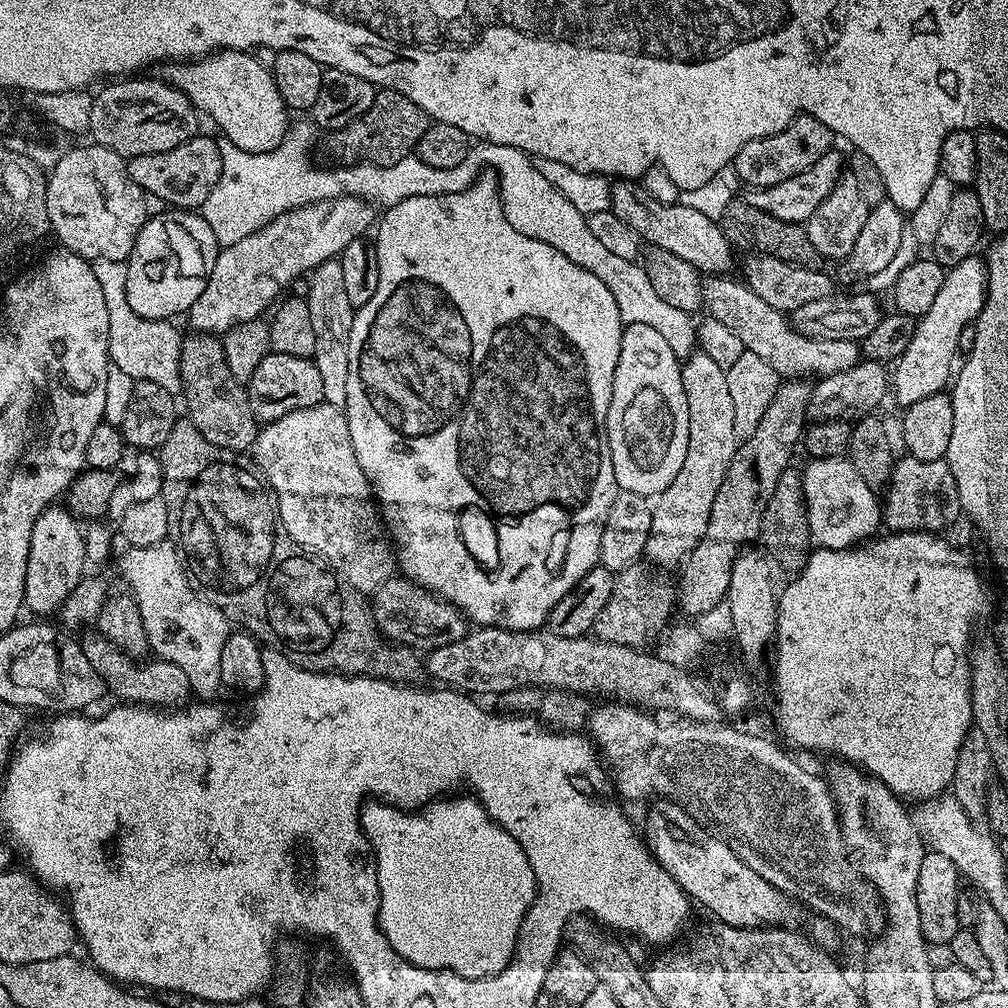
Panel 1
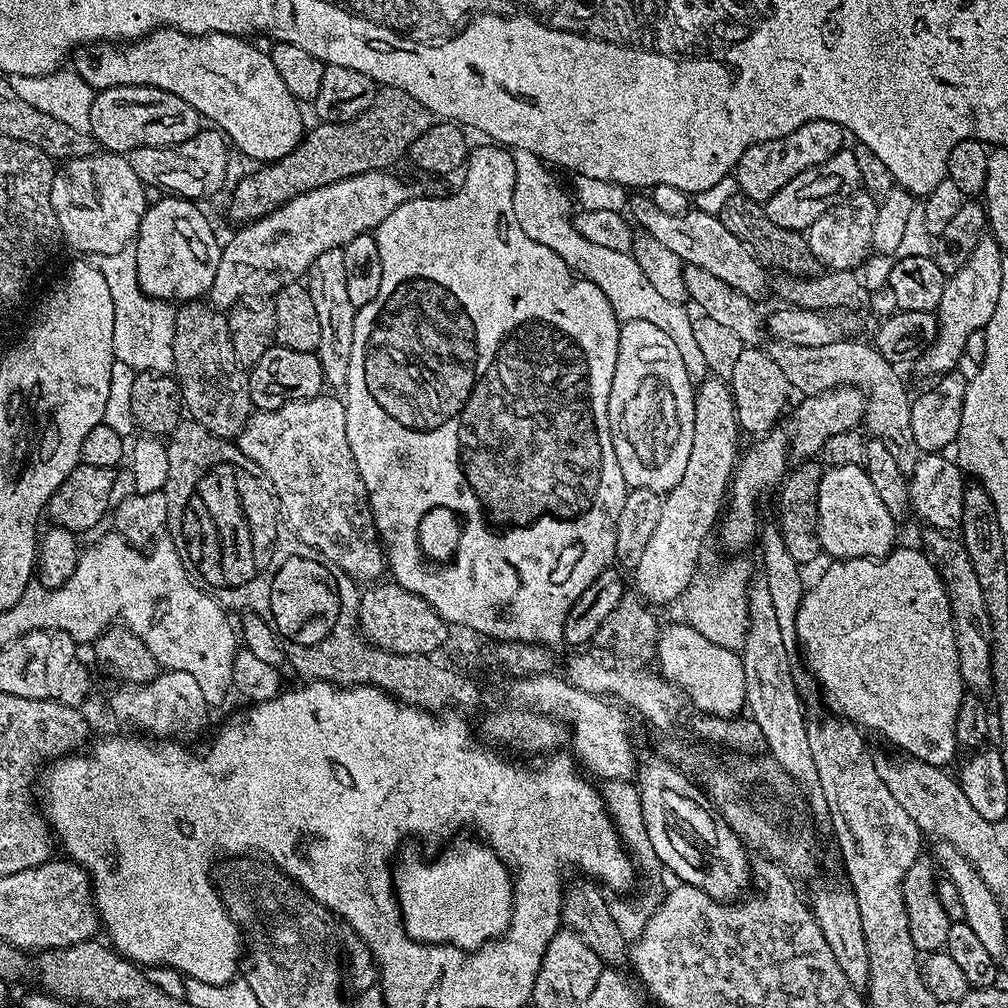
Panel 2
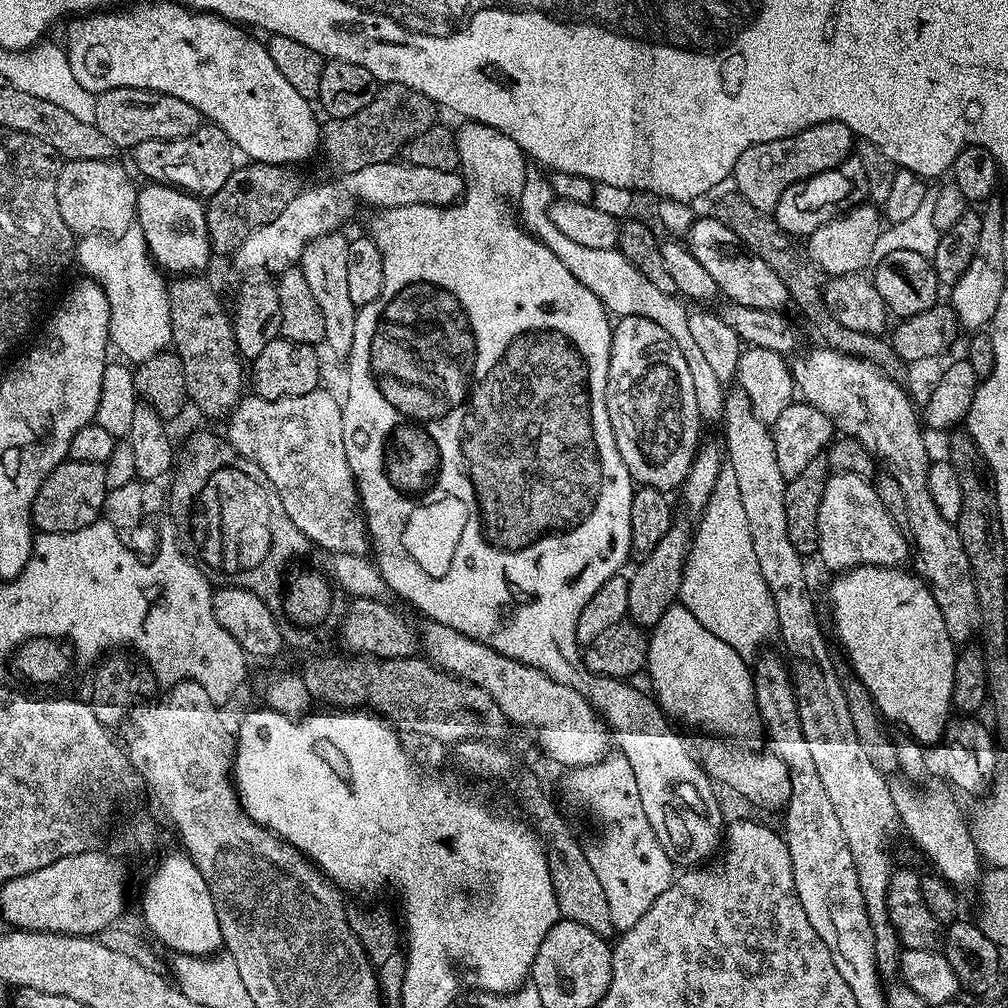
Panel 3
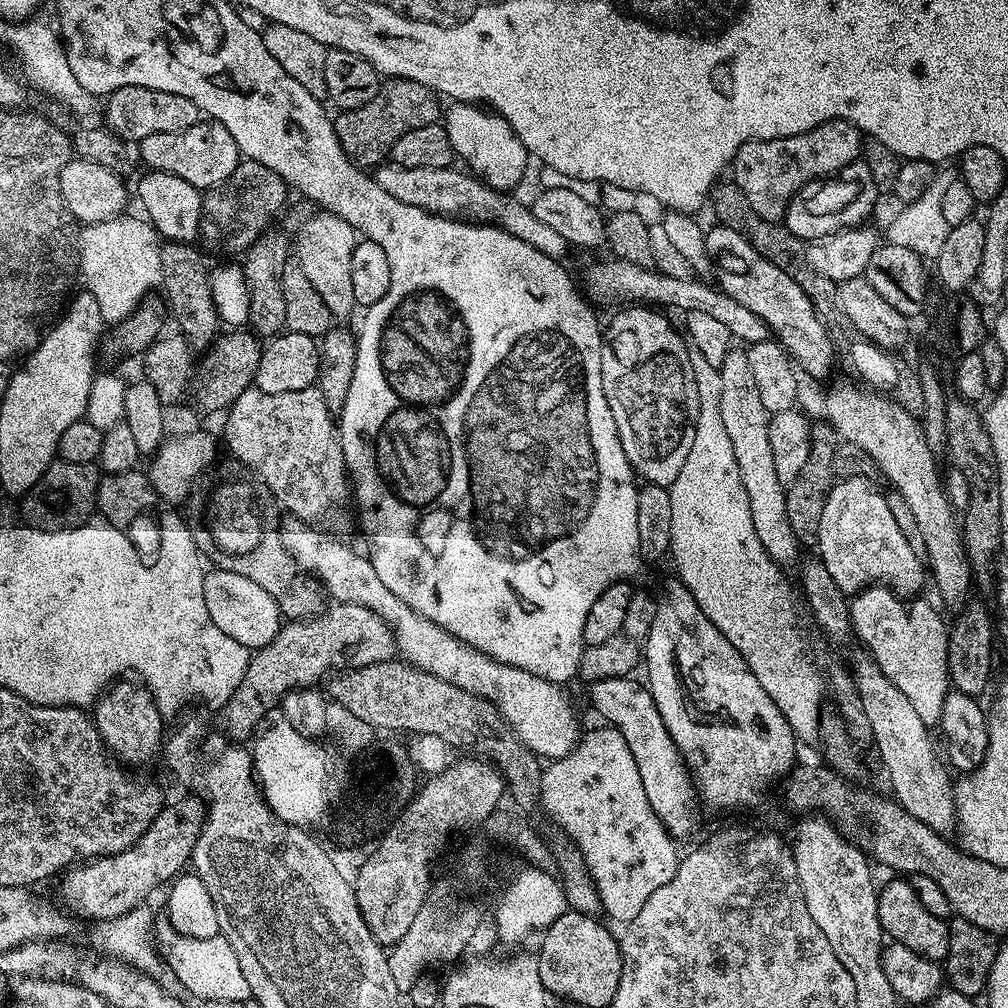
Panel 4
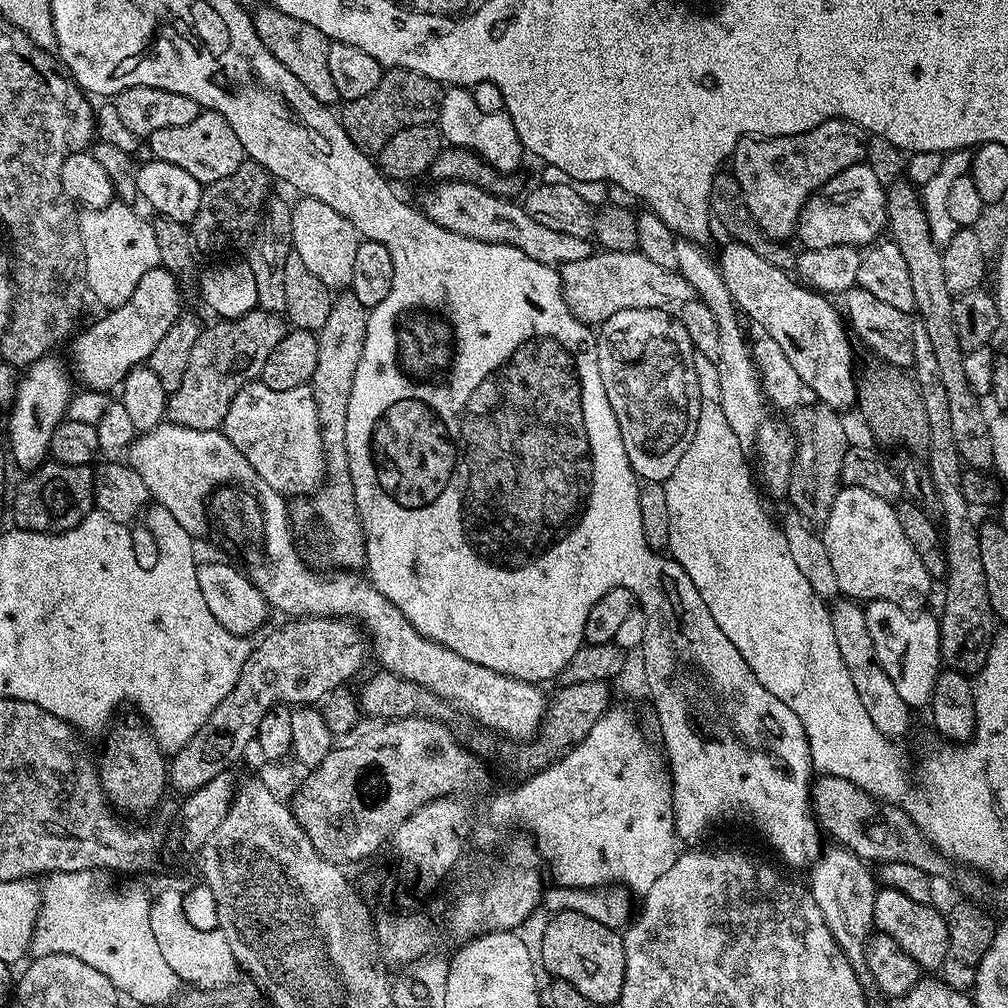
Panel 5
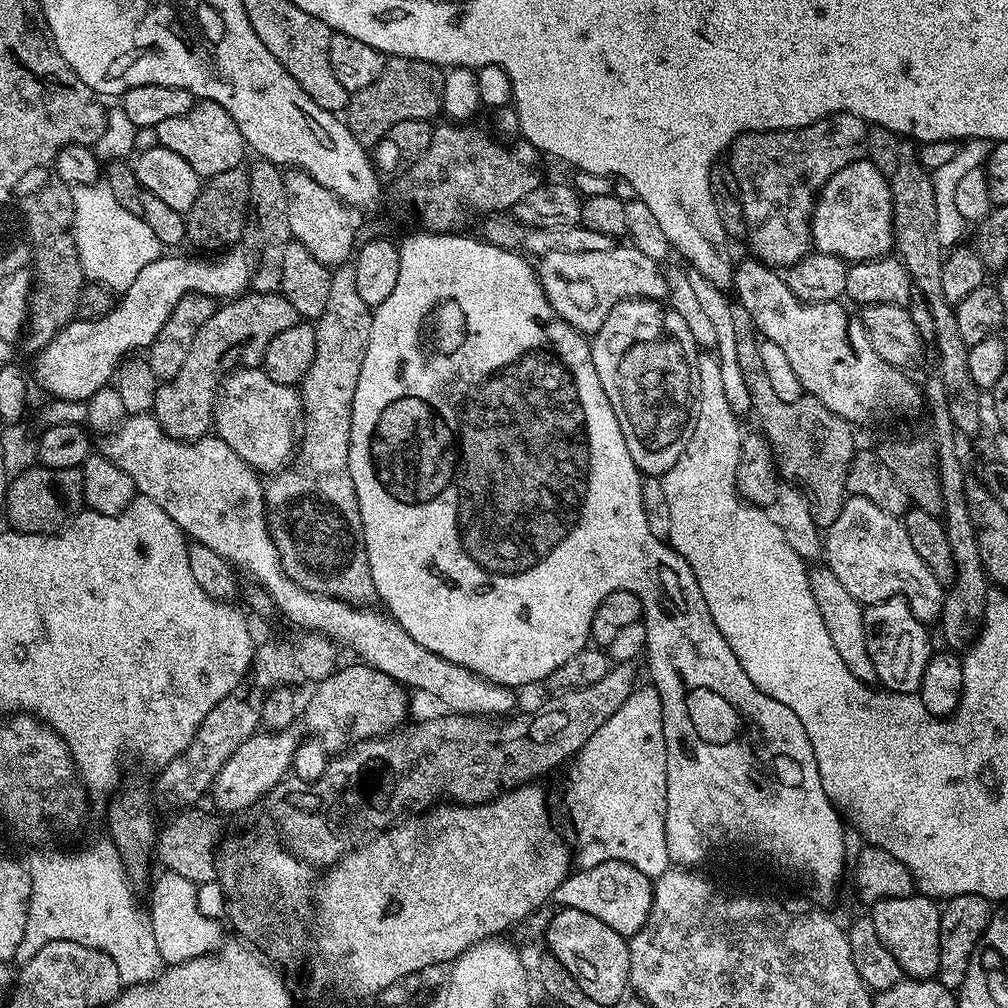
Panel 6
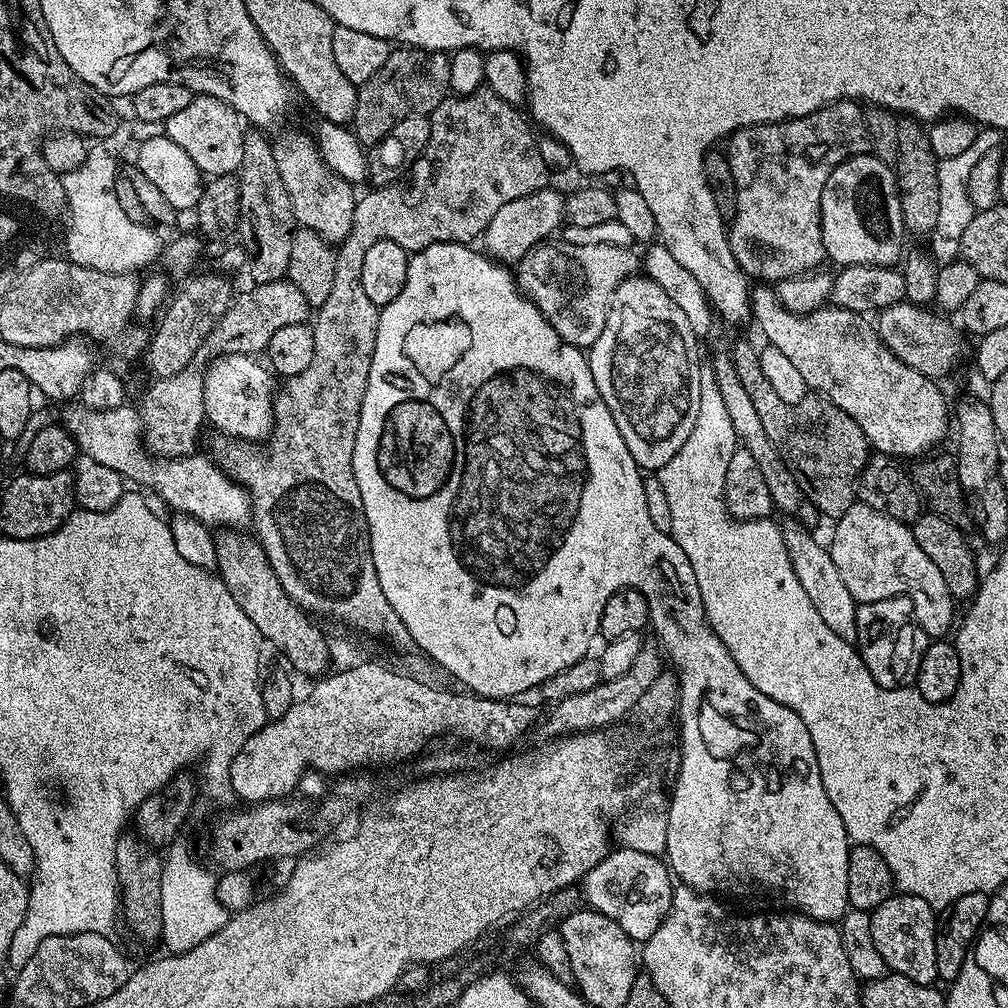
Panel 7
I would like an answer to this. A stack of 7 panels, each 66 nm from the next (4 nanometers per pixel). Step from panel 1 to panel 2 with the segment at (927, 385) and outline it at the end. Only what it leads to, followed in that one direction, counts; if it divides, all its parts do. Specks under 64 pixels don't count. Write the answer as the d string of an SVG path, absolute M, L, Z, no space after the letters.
M986 234L978 240L977 246L970 254L970 259L956 271L952 276L947 277L944 283L942 299L937 308L937 332L936 338L931 345L927 345L918 360L918 365L933 376L941 376L953 371L959 360L963 359L966 339L970 334L988 324L990 318L994 316L994 309L998 306L998 295L1002 286L1002 260L1004 259L1003 249L991 234Z

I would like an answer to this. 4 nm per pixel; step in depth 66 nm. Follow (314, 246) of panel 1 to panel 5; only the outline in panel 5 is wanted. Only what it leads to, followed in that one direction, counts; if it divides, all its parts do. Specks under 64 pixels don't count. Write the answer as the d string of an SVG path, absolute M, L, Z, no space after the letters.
M465 180L437 181L430 186L422 196L421 211L436 225L452 233L487 244L512 245L534 261L553 266L588 258L593 254L594 244L591 239L563 234L535 221L521 203L514 203L509 197L496 196Z

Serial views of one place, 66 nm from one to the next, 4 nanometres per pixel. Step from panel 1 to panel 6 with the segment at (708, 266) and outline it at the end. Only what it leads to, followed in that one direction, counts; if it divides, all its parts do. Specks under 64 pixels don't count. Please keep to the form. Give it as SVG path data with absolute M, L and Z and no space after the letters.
M747 258L735 265L732 274L732 288L734 289L734 296L736 292L735 299L738 301L739 307L745 308L748 312L748 316L752 319L752 327L756 329L757 333L763 339L774 342L774 346L779 346L783 352L786 354L786 359L790 361L790 367L794 369L794 374L798 374L798 382L802 382L805 393L814 398L818 398L818 402L822 402L822 406L826 406L830 410L834 410L834 414L838 414L844 420L851 422L853 425L859 426L859 424L864 424L867 420L872 420L875 416L880 416L883 412L901 412L902 415L908 416L911 412L916 412L925 407L926 401L924 398L924 393L922 391L921 385L919 383L915 384L911 380L909 373L907 371L896 368L890 362L886 362L886 358L882 358L882 354L878 354L878 350L874 350L874 346L870 346L870 338L866 334L863 322L860 321L859 315L847 312L843 308L843 303L831 300L830 302L822 302L821 304L804 304L796 295L790 290L790 286L786 286L783 275L777 269L768 267L767 264L761 264L759 260L755 258Z

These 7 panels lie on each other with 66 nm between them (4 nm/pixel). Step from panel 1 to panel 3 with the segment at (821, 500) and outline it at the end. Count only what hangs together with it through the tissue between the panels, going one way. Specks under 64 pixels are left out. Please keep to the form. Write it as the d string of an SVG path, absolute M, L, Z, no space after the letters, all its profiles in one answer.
M837 472L829 475L822 494L822 506L818 506L818 542L819 559L824 559L825 566L833 568L836 574L843 574L849 568L859 568L861 564L895 568L905 563L903 560L908 552L910 556L910 544L901 525L890 518L875 487L858 474Z

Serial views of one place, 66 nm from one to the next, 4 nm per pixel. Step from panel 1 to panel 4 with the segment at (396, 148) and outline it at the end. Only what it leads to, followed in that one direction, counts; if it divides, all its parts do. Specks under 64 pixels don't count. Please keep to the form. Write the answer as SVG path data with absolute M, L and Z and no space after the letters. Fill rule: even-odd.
M388 78L381 83L378 94L366 102L366 106L350 108L341 111L339 115L335 117L334 123L342 150L353 164L372 170L391 157L392 144L398 142L402 134L410 134L410 130L418 130L418 126L430 126L439 121L442 100L429 88L422 86L422 82ZM247 158L217 188L209 188L203 193L198 240L205 249L216 252L221 248L226 257L232 258L235 252L247 253L260 239L264 228L280 212L280 207L288 200L290 189L284 180L270 170ZM264 228L264 229L263 229ZM204 244L205 245L204 245Z

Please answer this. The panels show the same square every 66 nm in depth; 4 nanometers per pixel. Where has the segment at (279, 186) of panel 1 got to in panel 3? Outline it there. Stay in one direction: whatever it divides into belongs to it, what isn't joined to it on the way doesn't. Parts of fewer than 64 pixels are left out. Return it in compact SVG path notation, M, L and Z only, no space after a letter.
M536 170L529 171L526 182L518 193L518 199L520 199L520 208L518 204L519 223L541 244L547 246L554 254L554 258L558 258L558 262L562 262L562 266L566 266L566 270L570 270L570 274L574 274L574 278L578 278L578 282L582 282L582 286L586 286L586 290L594 293L613 317L641 316L650 318L654 322L658 322L658 326L662 326L666 330L666 334L670 334L670 338L674 338L678 350L682 350L682 358L686 358L686 367L690 369L690 378L694 378L694 398L698 402L701 417L719 417L724 409L726 388L713 373L705 356L701 355L701 348L697 347L696 340L693 339L688 321L690 312L688 308L684 309L685 301L677 298L673 293L658 290L658 286L654 286L654 282L650 282L650 278L646 278L646 274L642 274L642 270L635 268L620 253L619 248L594 250L591 246L582 246L582 242L574 242L572 239L566 238L566 234L562 234L562 230L558 230L558 226L554 226L554 222L550 222L548 217L548 207L552 205L554 199L552 184L546 177L539 176Z

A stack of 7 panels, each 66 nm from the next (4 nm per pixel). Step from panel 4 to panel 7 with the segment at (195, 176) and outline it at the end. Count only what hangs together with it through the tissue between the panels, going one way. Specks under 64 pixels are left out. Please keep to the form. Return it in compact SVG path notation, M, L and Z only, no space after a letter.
M193 95L190 106L185 106L178 114L174 114L164 124L164 135L168 136L171 142L186 150L191 161L205 177L231 176L240 171L242 162L242 142L246 131L245 121L234 111L222 98L213 96Z

